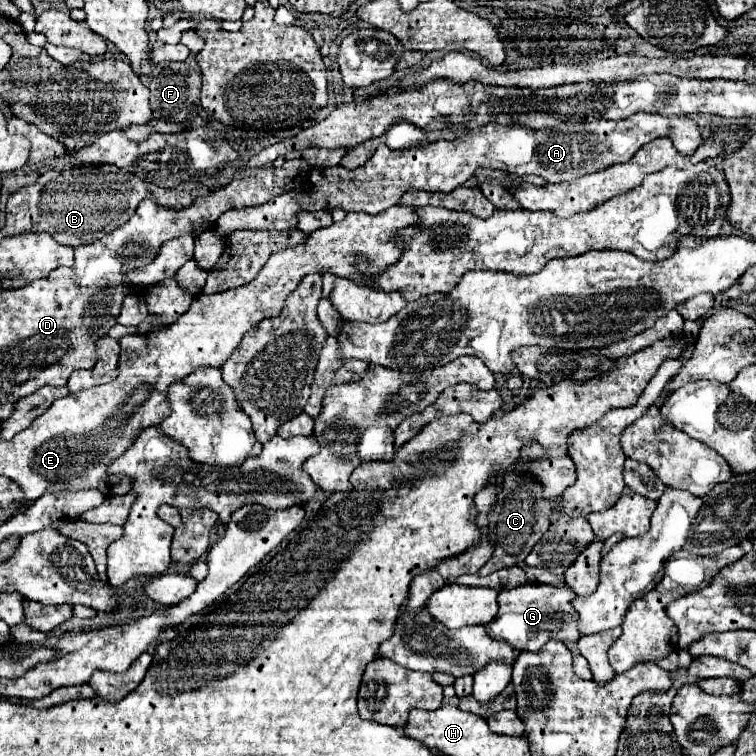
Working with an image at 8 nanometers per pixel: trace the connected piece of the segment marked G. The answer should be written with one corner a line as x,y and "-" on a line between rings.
526,584
512,590
502,590
498,594
498,614
492,622
486,624
488,632
500,640
510,644
516,650
530,650
538,652
548,640
560,640
564,644
578,642
580,630
578,630
578,614
572,606
574,592
568,586
548,586
548,584

